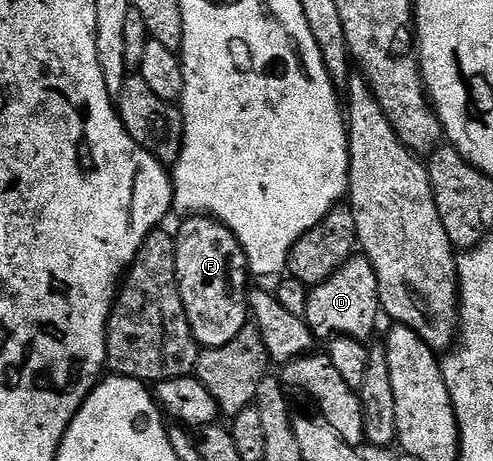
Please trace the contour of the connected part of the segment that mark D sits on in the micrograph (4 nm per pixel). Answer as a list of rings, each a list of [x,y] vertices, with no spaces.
[[[354,255],[346,264],[338,267],[330,279],[311,286],[304,320],[321,342],[327,343],[334,337],[353,337],[356,341],[367,342],[380,317],[382,310],[378,295],[378,275],[374,275],[374,267],[366,258]]]

